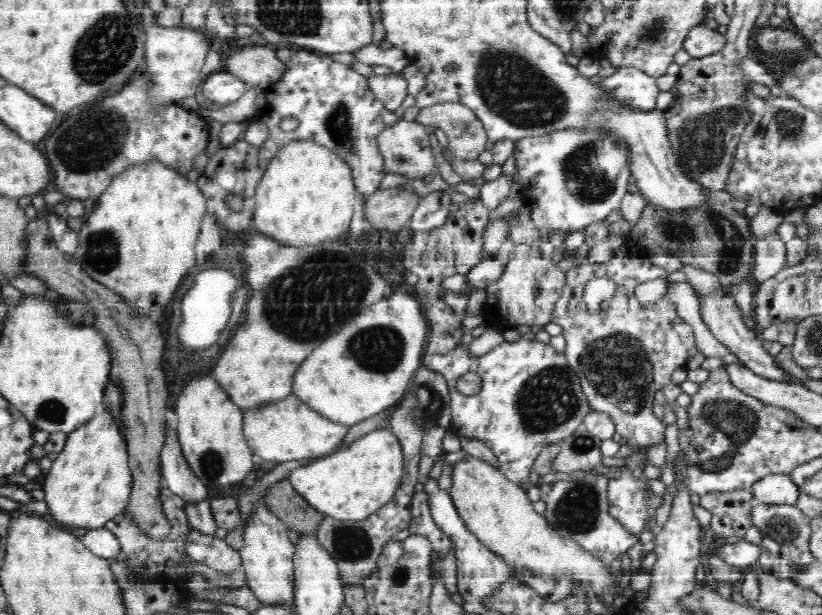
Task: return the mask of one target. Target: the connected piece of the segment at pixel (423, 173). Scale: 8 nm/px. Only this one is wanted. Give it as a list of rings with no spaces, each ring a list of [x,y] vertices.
[[[398,118],[394,124],[383,122],[382,128],[376,132],[376,147],[378,153],[384,161],[384,174],[400,174],[405,184],[400,184],[396,187],[398,191],[410,191],[414,193],[416,198],[420,198],[418,193],[413,191],[412,180],[420,180],[423,184],[427,184],[436,178],[438,171],[438,160],[434,154],[434,148],[430,144],[430,136],[426,132],[426,125],[420,124],[418,121],[410,121]]]

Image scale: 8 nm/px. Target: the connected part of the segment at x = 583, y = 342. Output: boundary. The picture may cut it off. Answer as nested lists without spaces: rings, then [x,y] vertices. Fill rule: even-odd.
[[[626,243],[618,246],[606,262],[571,267],[565,273],[565,286],[556,304],[552,323],[560,325],[567,346],[565,350],[568,365],[579,376],[583,393],[593,410],[608,413],[616,423],[616,434],[628,437],[630,445],[652,445],[661,440],[665,428],[663,422],[653,414],[654,394],[671,382],[674,370],[685,367],[689,358],[698,354],[696,334],[688,323],[674,312],[673,304],[666,299],[657,303],[642,303],[636,298],[636,288],[654,278],[667,278],[668,274],[654,265],[648,256],[632,256]],[[607,277],[618,286],[617,294],[598,313],[590,313],[584,293],[588,282],[594,278]]]

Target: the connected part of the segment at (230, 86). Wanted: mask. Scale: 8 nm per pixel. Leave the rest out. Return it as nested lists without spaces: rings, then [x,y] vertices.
[[[226,70],[212,72],[200,84],[202,96],[218,104],[236,102],[248,89],[242,80]]]

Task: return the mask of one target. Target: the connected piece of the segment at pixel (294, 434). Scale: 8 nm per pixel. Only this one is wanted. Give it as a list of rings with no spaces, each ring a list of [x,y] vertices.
[[[293,392],[280,400],[268,400],[254,405],[243,412],[243,435],[253,454],[264,460],[281,463],[322,457],[334,452],[348,432],[348,426],[326,418]]]

